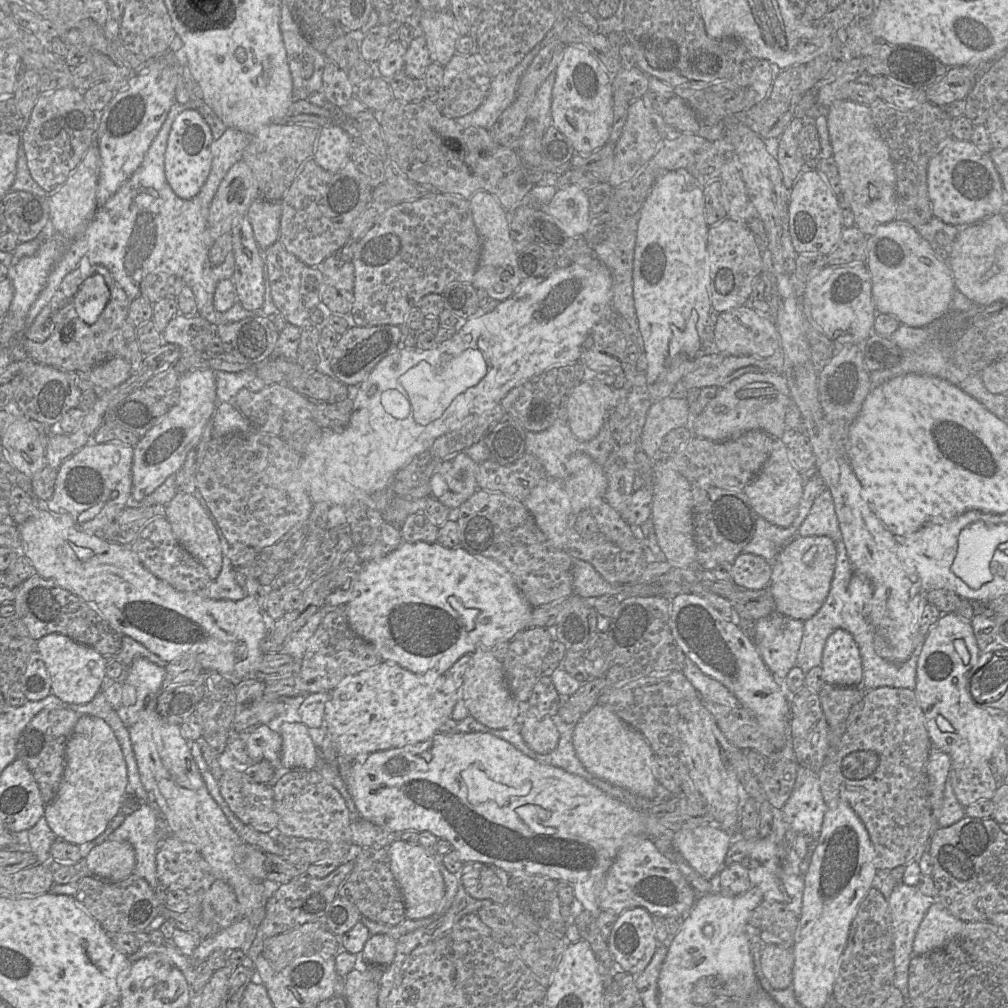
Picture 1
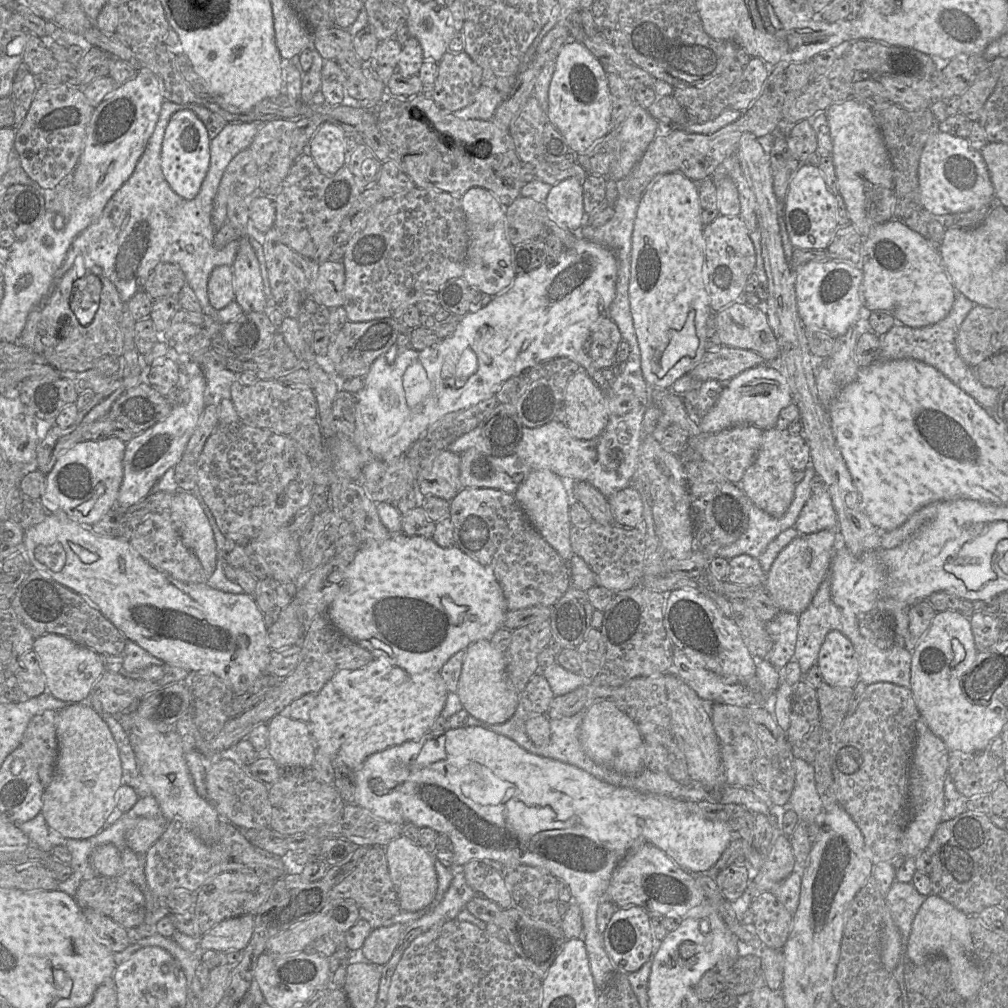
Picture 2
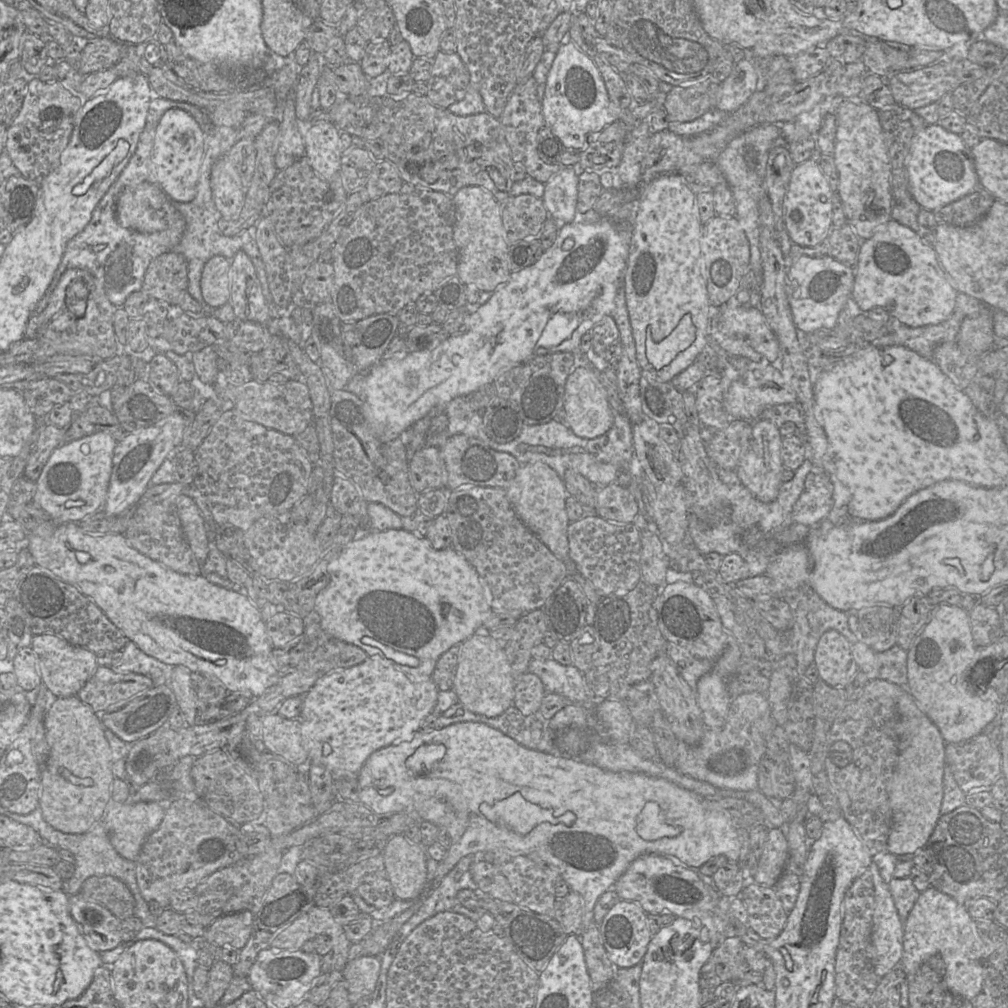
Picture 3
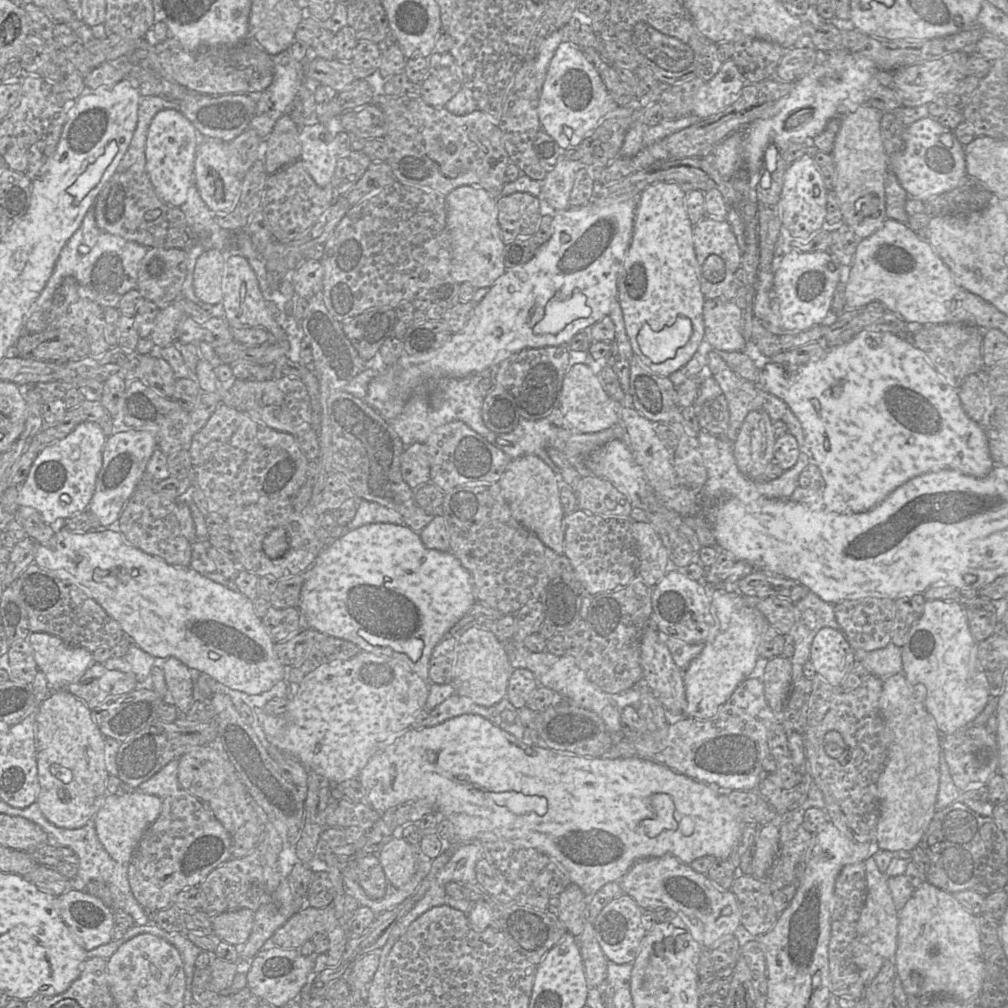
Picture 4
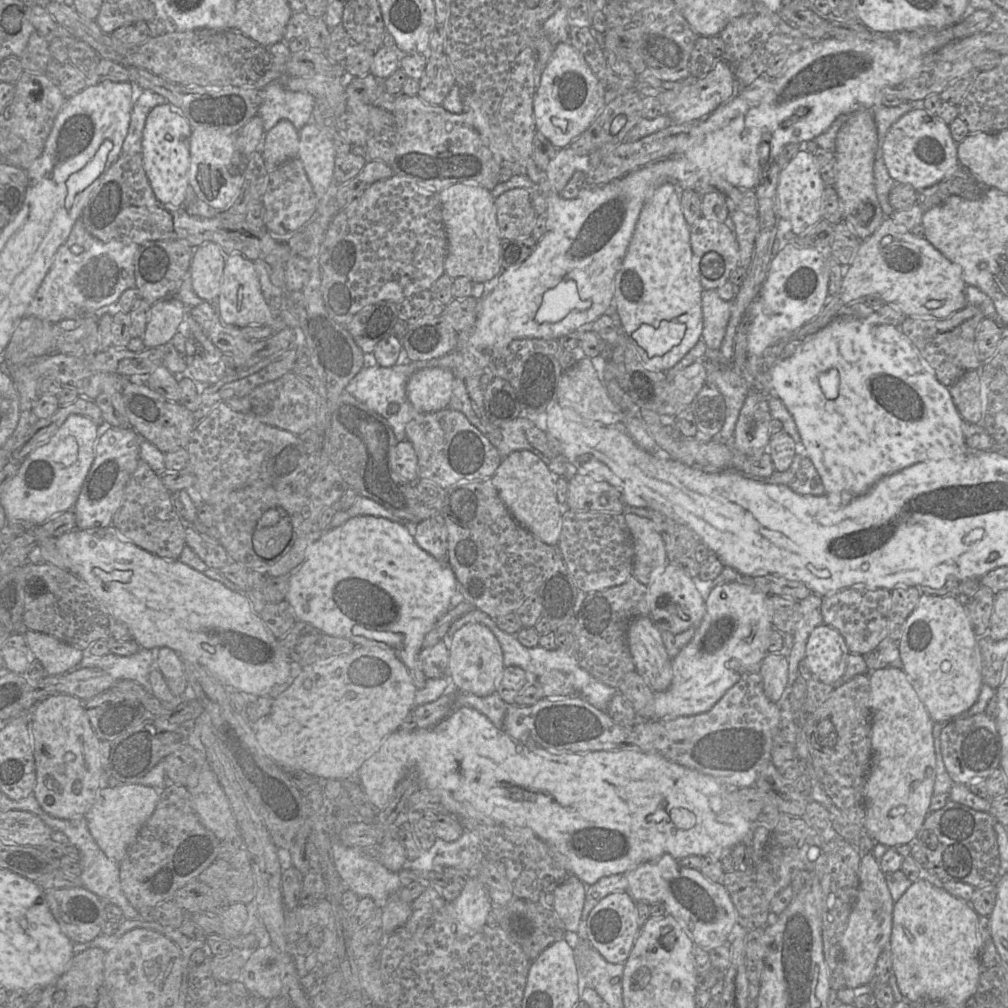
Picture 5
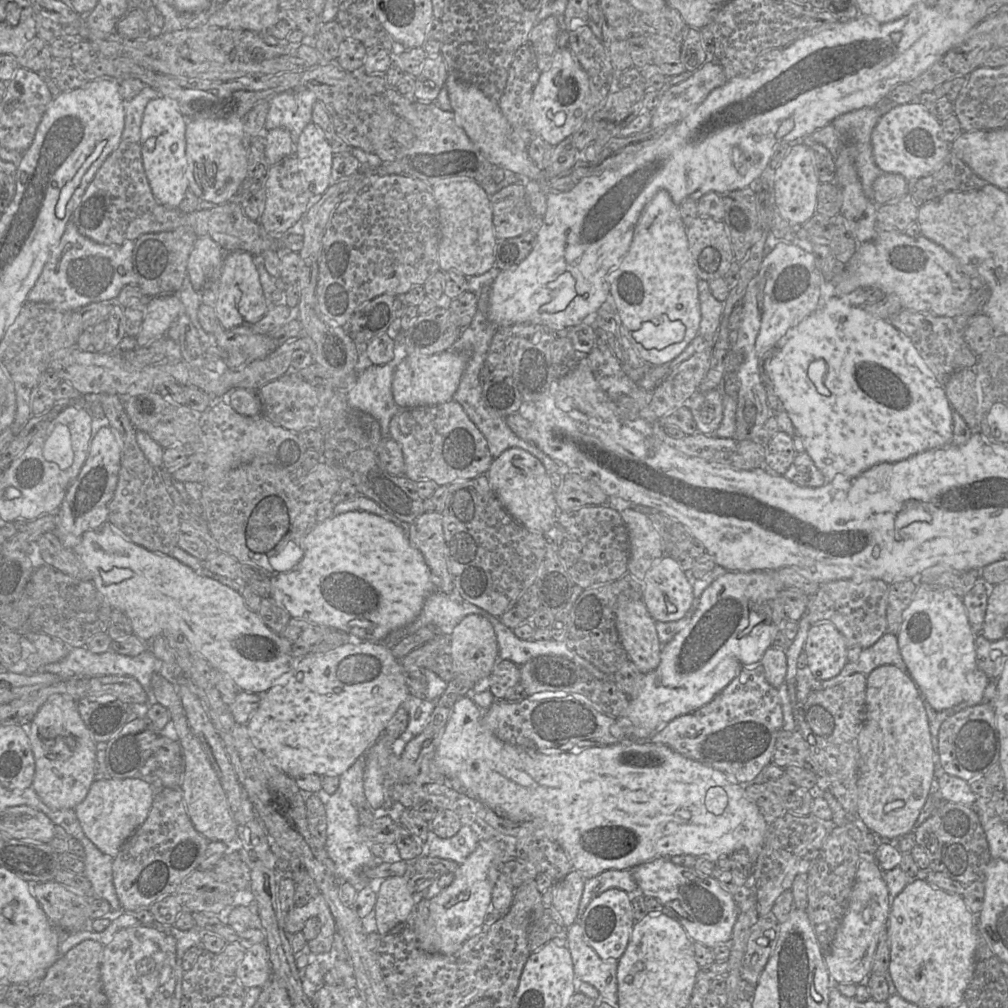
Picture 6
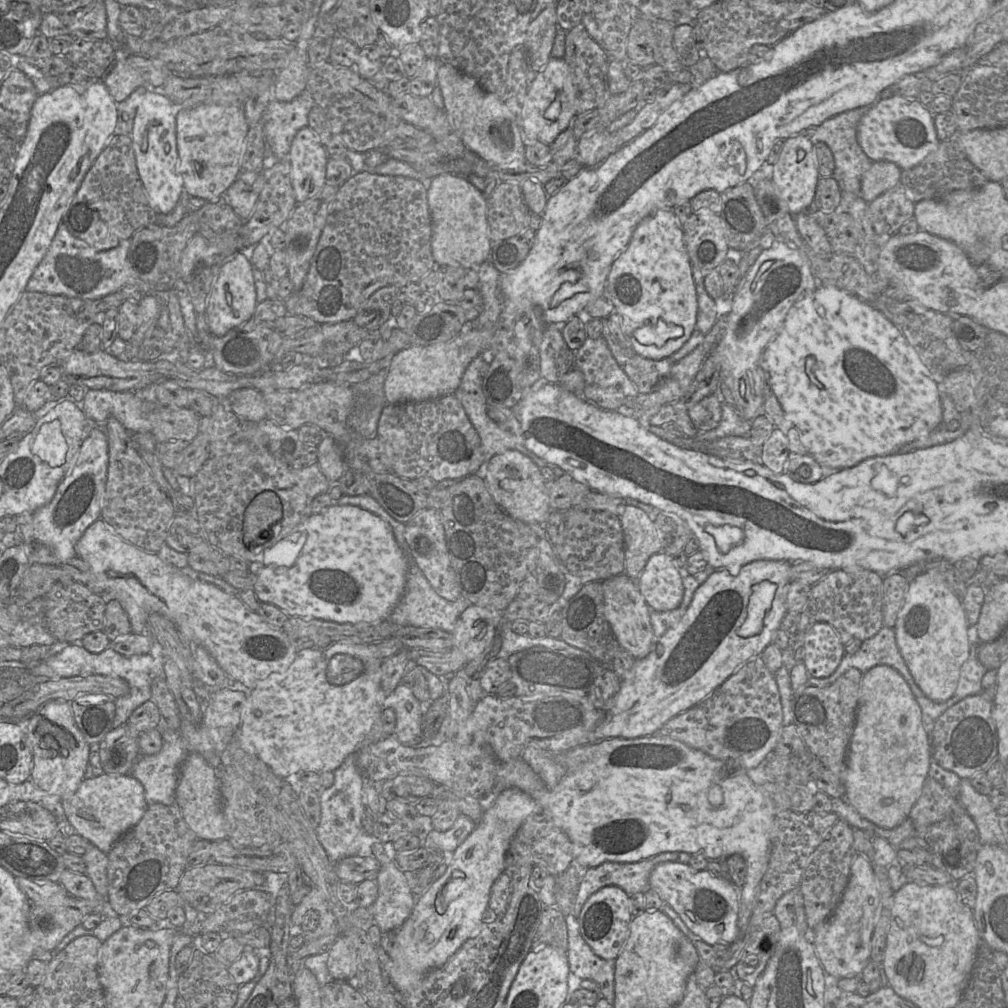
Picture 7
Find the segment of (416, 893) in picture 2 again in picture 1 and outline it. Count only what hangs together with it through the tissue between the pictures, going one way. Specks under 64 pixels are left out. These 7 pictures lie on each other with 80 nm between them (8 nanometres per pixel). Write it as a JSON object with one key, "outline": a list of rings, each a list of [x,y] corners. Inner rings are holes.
{"outline":[[[396,838],[387,847],[391,871],[401,889],[405,902],[405,914],[409,919],[431,916],[445,895],[445,882],[433,856],[420,844],[409,844]]]}

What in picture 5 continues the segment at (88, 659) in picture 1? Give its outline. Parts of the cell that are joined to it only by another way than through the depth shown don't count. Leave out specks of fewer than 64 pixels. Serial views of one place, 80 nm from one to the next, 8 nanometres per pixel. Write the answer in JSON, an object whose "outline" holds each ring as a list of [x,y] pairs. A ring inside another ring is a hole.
{"outline":[[[28,630],[24,634],[31,655],[43,665],[47,675],[62,675],[75,669],[83,657],[83,651],[57,638]]]}

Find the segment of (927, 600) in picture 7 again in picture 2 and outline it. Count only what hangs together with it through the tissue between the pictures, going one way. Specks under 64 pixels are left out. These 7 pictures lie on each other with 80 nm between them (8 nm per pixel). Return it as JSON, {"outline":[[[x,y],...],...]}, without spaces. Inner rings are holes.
{"outline":[[[951,610],[936,612],[928,630],[911,652],[910,690],[920,718],[950,751],[972,753],[988,750],[991,741],[1002,734],[1007,721],[1003,704],[973,702],[963,690],[964,677],[977,653],[969,618]]]}

